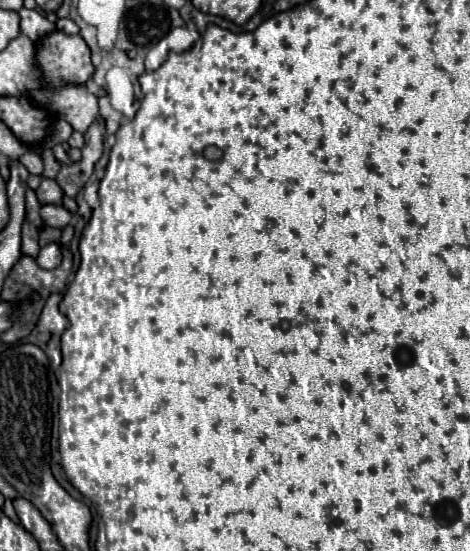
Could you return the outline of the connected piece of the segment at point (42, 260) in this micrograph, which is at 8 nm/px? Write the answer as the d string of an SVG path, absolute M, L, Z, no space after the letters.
M47 244L39 252L39 266L45 270L53 270L61 264L61 248L57 244Z

